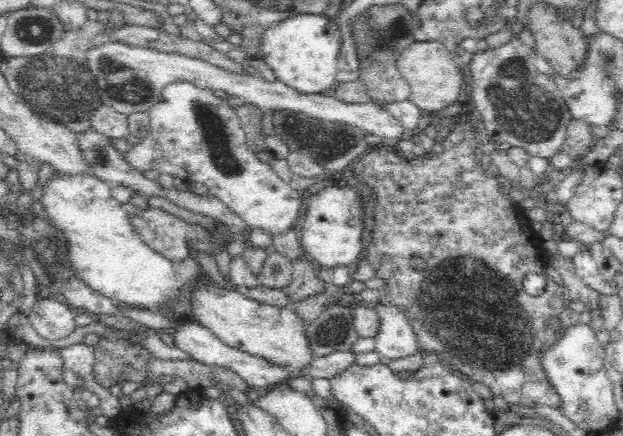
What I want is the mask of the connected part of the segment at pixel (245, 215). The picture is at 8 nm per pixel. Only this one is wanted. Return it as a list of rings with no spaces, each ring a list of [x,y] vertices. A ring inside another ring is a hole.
[[[177,82],[166,85],[158,101],[147,112],[149,115],[148,134],[138,144],[129,146],[124,152],[126,160],[134,168],[148,174],[166,173],[188,183],[204,184],[208,187],[208,191],[218,196],[233,211],[236,219],[243,221],[250,229],[260,229],[271,238],[297,228],[298,215],[300,211],[304,211],[302,192],[293,189],[289,183],[285,183],[272,170],[272,167],[262,163],[259,156],[250,151],[239,119],[233,107],[225,99],[216,96],[214,91],[200,90],[190,83]]]

